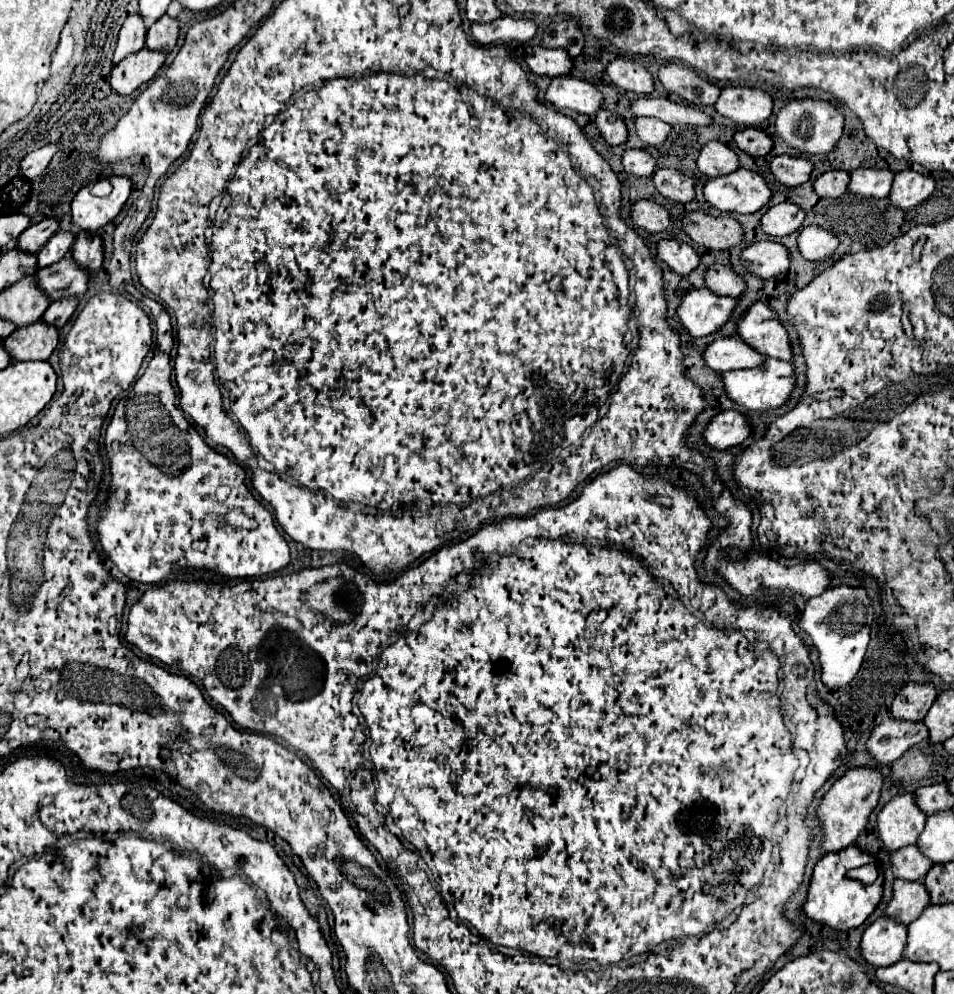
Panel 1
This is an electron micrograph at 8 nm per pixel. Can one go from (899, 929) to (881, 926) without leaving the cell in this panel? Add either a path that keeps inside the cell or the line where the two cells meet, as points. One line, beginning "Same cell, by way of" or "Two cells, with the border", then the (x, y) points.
Same cell, by way of (890, 924)

